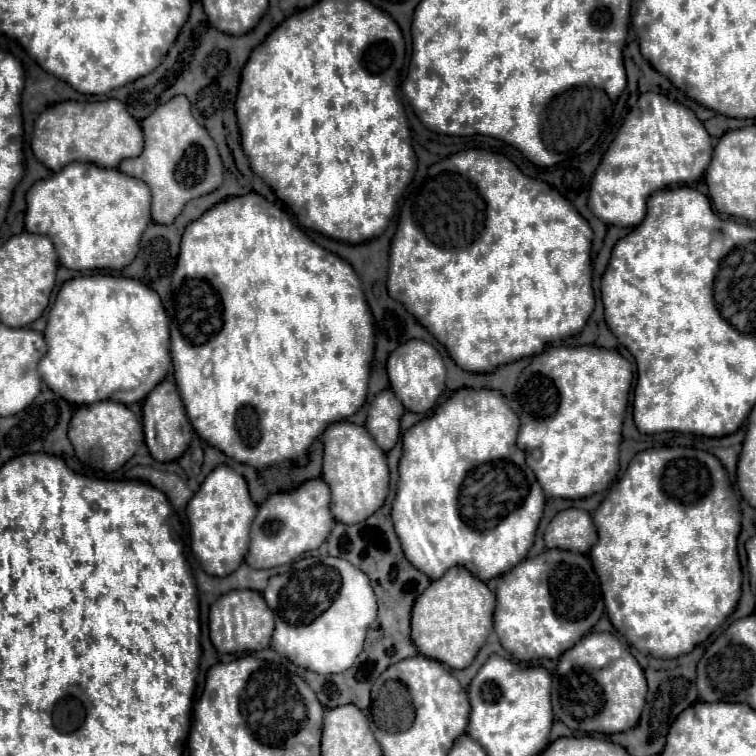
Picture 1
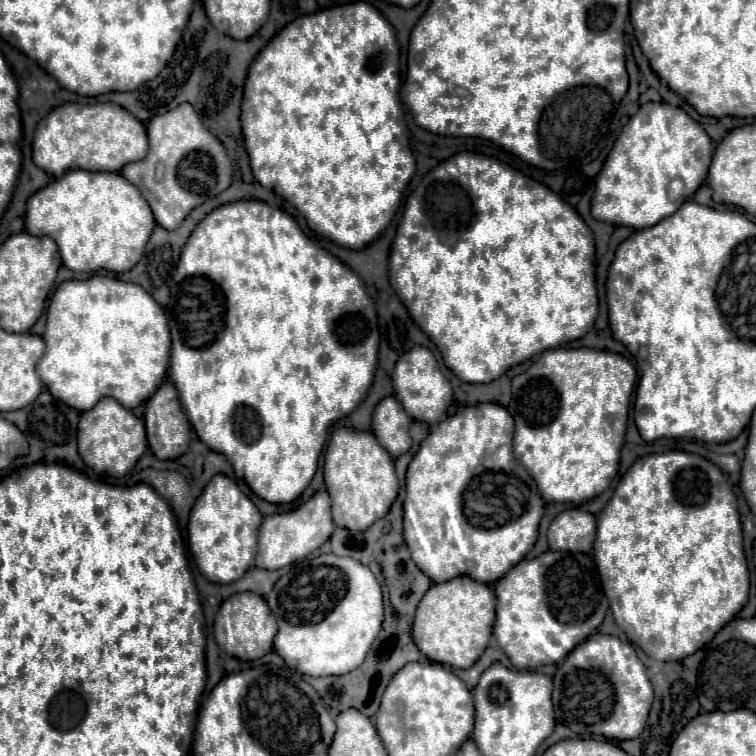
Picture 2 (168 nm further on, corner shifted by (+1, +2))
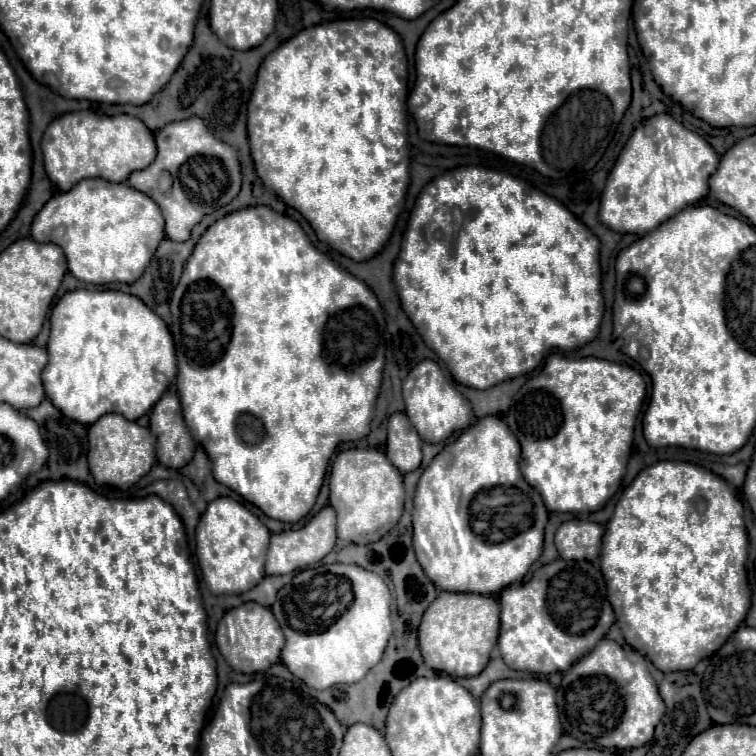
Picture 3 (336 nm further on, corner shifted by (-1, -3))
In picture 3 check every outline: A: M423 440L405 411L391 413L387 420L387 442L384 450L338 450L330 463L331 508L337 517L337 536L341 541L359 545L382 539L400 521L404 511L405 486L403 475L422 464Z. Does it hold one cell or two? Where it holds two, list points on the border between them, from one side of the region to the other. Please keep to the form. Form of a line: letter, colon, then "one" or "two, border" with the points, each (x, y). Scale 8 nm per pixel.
A: two, border (384, 450), (386, 458), (402, 475)

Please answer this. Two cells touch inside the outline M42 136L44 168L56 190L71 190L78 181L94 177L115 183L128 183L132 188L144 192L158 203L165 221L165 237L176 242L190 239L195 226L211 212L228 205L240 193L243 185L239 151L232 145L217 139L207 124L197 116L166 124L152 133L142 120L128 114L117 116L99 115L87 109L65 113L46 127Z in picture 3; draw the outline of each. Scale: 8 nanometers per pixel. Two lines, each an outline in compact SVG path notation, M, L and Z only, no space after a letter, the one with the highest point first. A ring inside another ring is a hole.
M87 109L65 113L46 127L42 136L44 168L56 190L71 190L78 181L94 177L127 183L132 172L148 168L157 155L155 133L142 120L128 114L99 115Z
M197 116L166 124L155 132L157 155L154 162L141 171L132 172L127 178L130 187L144 192L158 203L165 221L165 237L176 242L190 239L195 226L211 212L228 205L240 193L243 185L239 151L232 145L217 139L207 124Z

